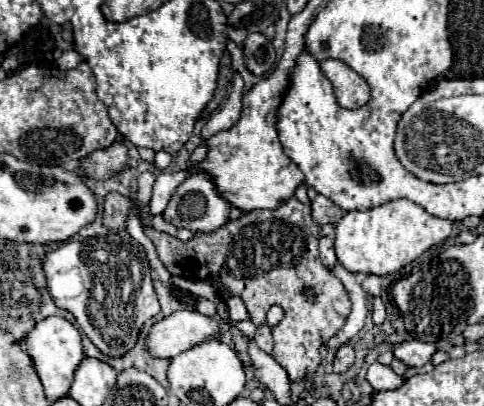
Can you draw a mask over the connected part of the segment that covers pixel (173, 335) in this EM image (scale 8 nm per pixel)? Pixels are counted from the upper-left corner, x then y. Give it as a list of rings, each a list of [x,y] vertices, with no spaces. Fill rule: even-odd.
[[[180,309],[158,321],[146,339],[154,357],[176,357],[196,345],[220,339],[222,329],[214,317],[206,317],[192,309]]]

